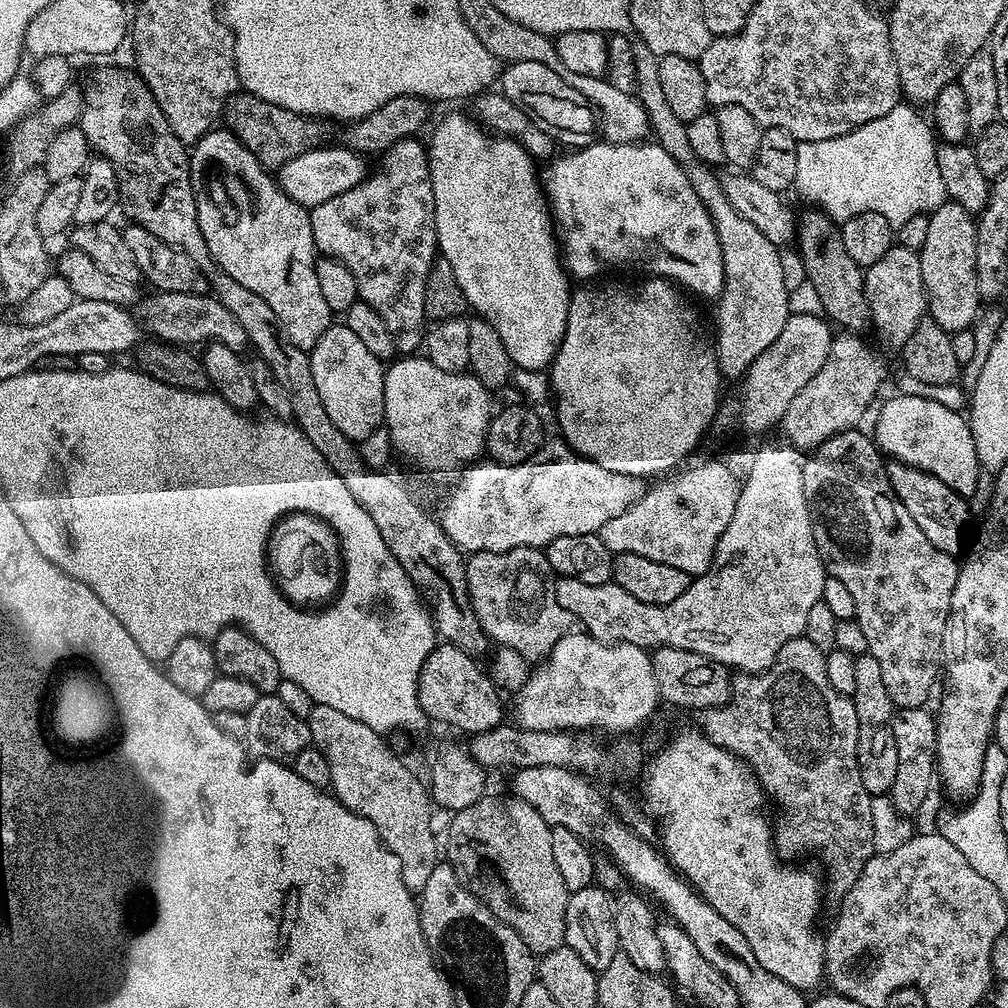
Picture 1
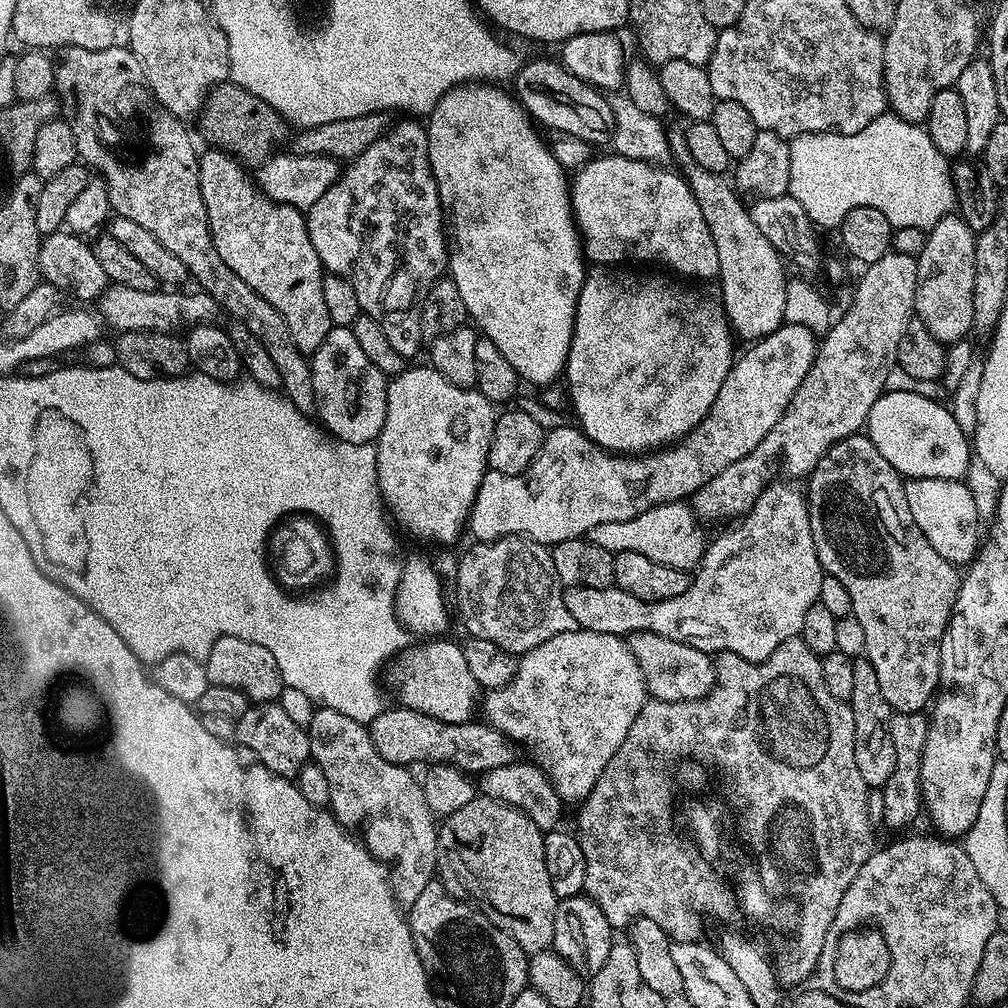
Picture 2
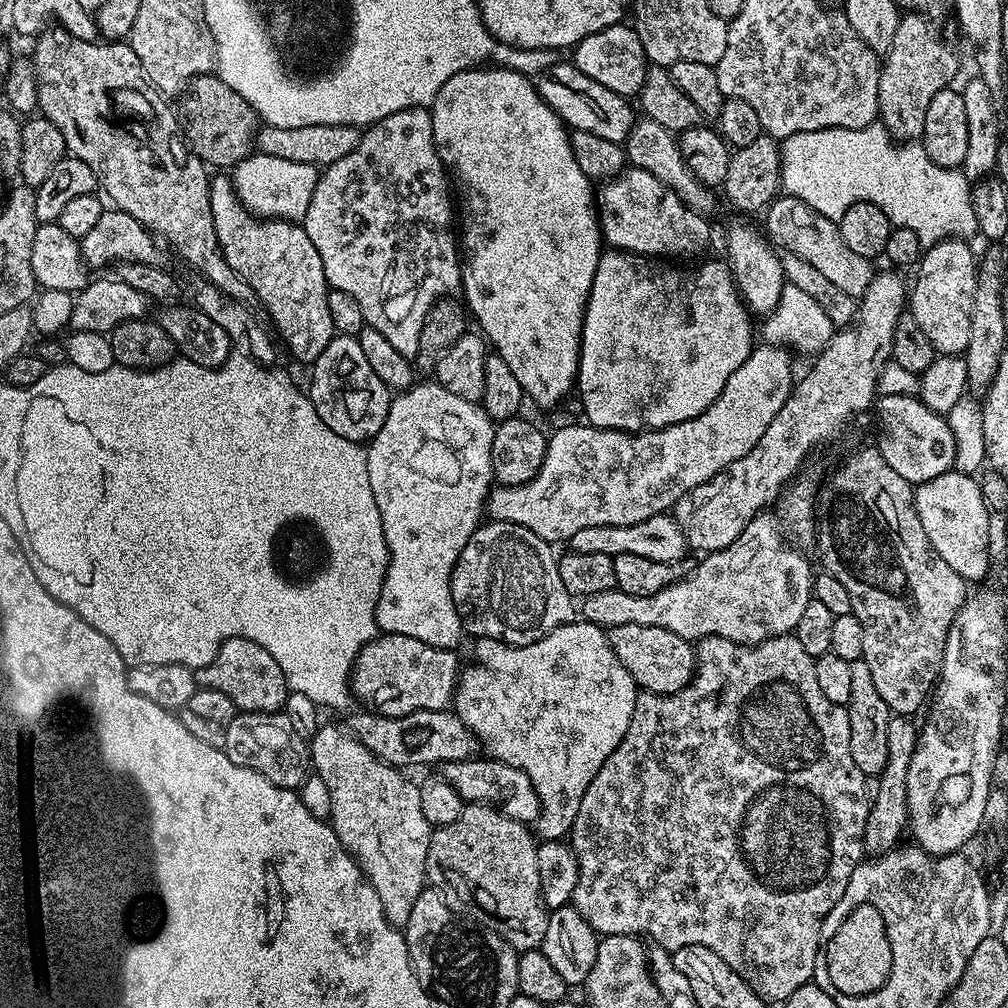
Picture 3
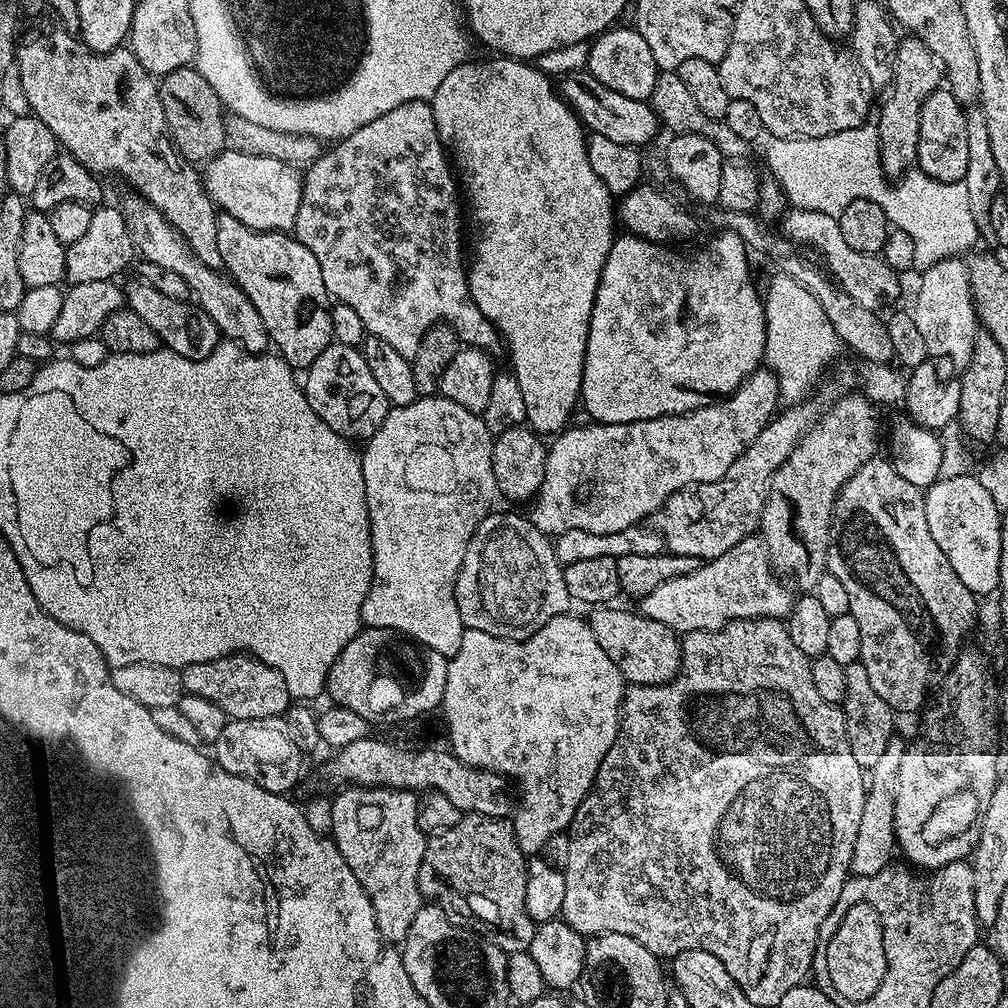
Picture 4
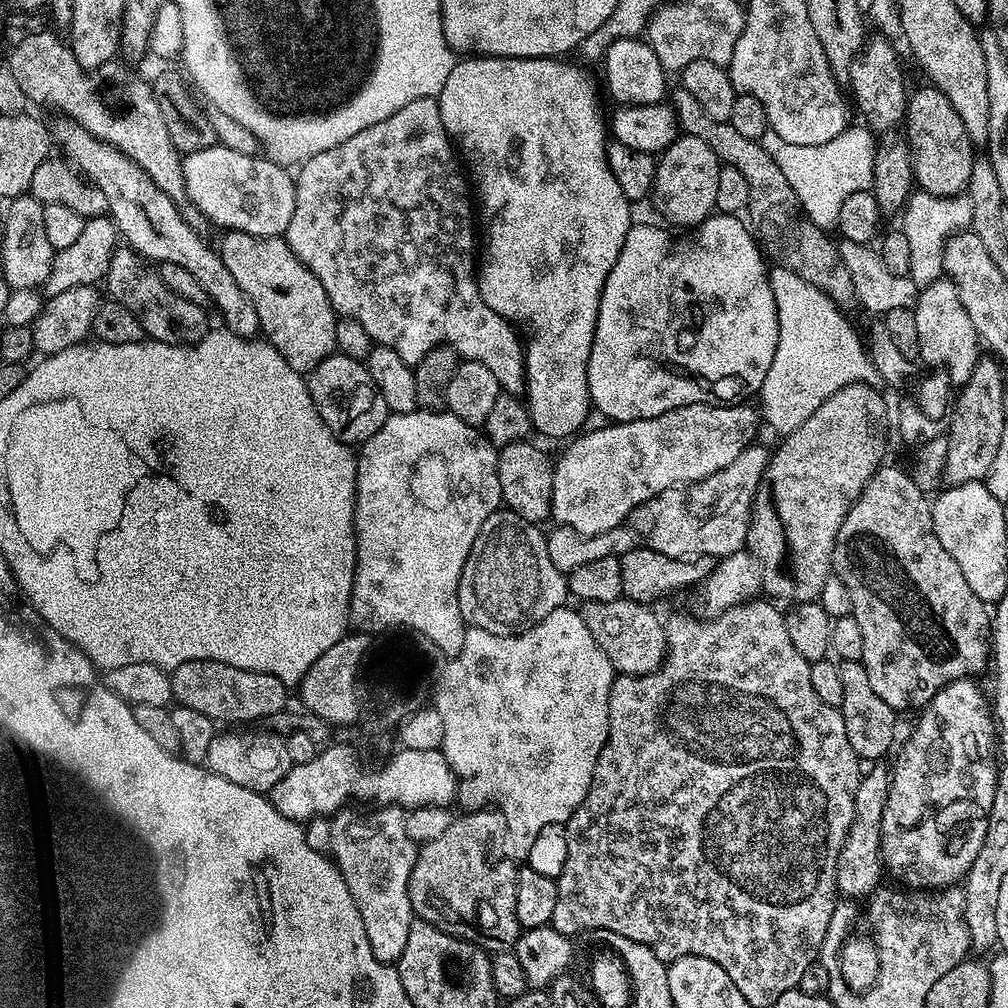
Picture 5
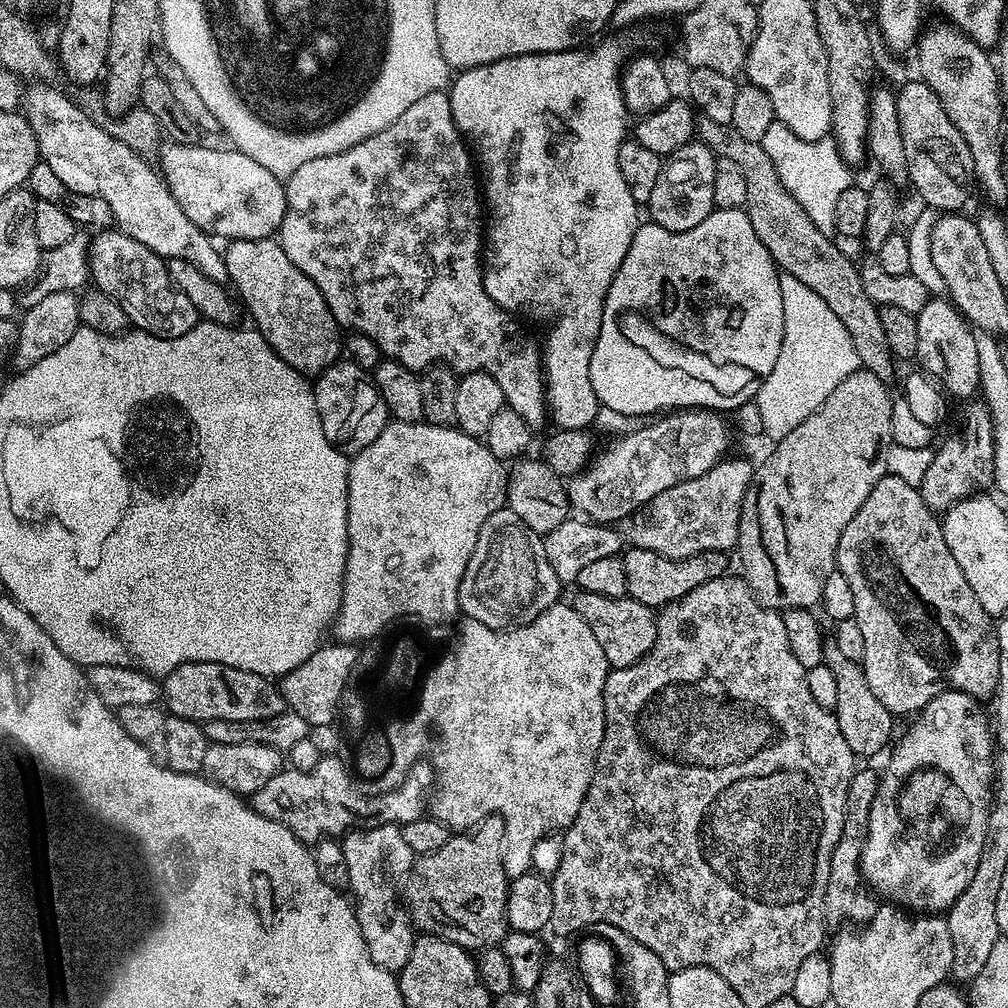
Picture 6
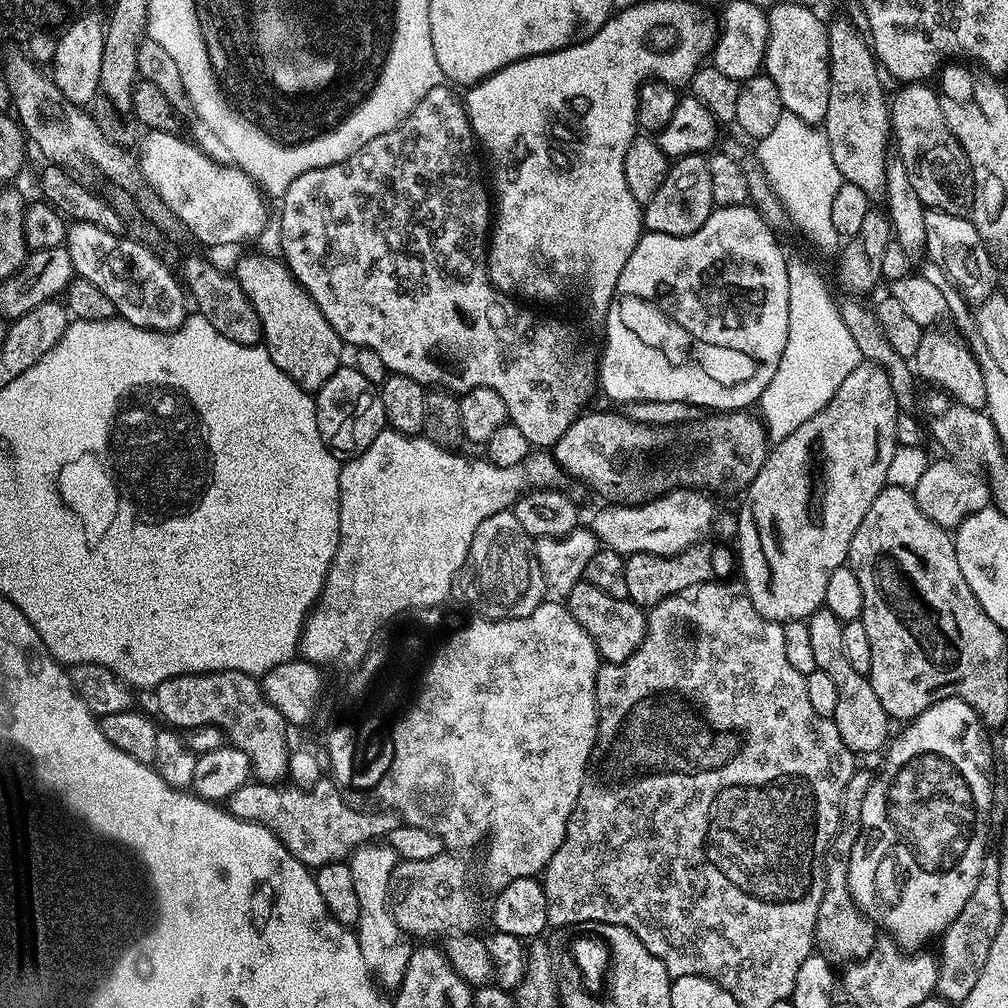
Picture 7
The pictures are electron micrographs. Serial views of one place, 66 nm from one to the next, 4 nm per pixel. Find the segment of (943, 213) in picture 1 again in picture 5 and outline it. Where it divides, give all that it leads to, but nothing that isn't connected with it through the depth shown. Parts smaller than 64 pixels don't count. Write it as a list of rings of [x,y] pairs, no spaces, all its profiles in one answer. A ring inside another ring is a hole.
[[[941,278],[923,285],[919,289],[914,305],[918,322],[919,359],[929,364],[929,369],[943,369],[949,375],[949,385],[959,386],[974,374],[974,366],[980,361],[982,345],[974,330],[974,322],[970,322],[970,314],[966,314],[966,306],[962,306],[962,298],[958,298],[958,290],[954,282]]]

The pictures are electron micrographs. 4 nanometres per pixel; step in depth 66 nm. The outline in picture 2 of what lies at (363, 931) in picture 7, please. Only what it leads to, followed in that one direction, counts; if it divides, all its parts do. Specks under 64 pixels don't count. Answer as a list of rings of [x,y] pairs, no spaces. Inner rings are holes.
[[[317,707],[306,731],[312,751],[311,759],[318,766],[322,766],[330,782],[332,815],[349,830],[361,828],[369,852],[390,866],[392,891],[397,904],[410,906],[418,902],[418,894],[426,890],[426,886],[438,872],[438,820],[433,816],[430,806],[426,806],[423,783],[417,777],[415,780],[407,767],[395,765],[394,762],[382,758],[371,740],[369,729],[354,718],[346,718],[346,714],[338,714],[338,710]]]

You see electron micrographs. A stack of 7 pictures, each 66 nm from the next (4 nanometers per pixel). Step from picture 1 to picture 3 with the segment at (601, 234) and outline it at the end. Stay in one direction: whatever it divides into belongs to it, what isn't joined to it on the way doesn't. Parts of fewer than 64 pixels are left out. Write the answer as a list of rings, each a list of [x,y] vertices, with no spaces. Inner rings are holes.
[[[629,167],[627,170],[620,173],[619,176],[613,176],[611,180],[607,181],[603,185],[604,188],[599,189],[598,192],[598,215],[600,217],[600,231],[602,233],[602,240],[609,249],[619,250],[621,252],[636,252],[640,256],[646,256],[649,258],[676,258],[672,256],[692,256],[695,252],[700,252],[708,244],[708,239],[711,238],[712,232],[708,229],[709,221],[705,217],[698,214],[691,213],[679,200],[678,195],[674,194],[674,190],[670,190],[662,182],[654,178],[653,174],[647,173],[646,170],[638,169],[635,167]]]

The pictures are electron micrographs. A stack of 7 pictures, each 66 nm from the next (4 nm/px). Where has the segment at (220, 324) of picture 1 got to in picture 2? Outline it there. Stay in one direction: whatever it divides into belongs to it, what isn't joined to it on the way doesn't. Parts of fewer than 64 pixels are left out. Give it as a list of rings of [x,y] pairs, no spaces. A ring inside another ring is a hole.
[[[112,284],[105,290],[98,301],[98,312],[103,323],[116,328],[117,333],[121,332],[167,332],[169,334],[180,334],[197,324],[211,324],[217,319],[218,309],[214,298],[210,298],[207,292],[195,290],[196,292],[180,292],[184,290],[157,290],[147,292],[146,290],[130,290],[125,284]]]

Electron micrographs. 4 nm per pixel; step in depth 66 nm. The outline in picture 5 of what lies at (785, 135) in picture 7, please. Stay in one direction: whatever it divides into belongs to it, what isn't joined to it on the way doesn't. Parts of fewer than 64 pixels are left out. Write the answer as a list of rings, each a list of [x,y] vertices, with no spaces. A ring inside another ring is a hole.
[[[850,126],[838,138],[822,142],[822,146],[794,146],[771,130],[765,132],[763,146],[786,174],[786,179],[794,188],[797,198],[801,196],[844,196],[869,191],[874,181],[874,158],[876,157],[877,137],[867,127]]]

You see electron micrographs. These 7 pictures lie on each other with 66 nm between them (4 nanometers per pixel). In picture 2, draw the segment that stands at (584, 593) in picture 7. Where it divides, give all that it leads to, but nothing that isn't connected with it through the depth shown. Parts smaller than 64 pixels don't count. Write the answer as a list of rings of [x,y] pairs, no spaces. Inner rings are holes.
[[[633,632],[626,640],[630,654],[642,670],[642,678],[648,687],[648,695],[662,702],[682,702],[697,700],[716,685],[716,666],[709,653],[698,650],[689,644],[662,638],[662,634]]]

